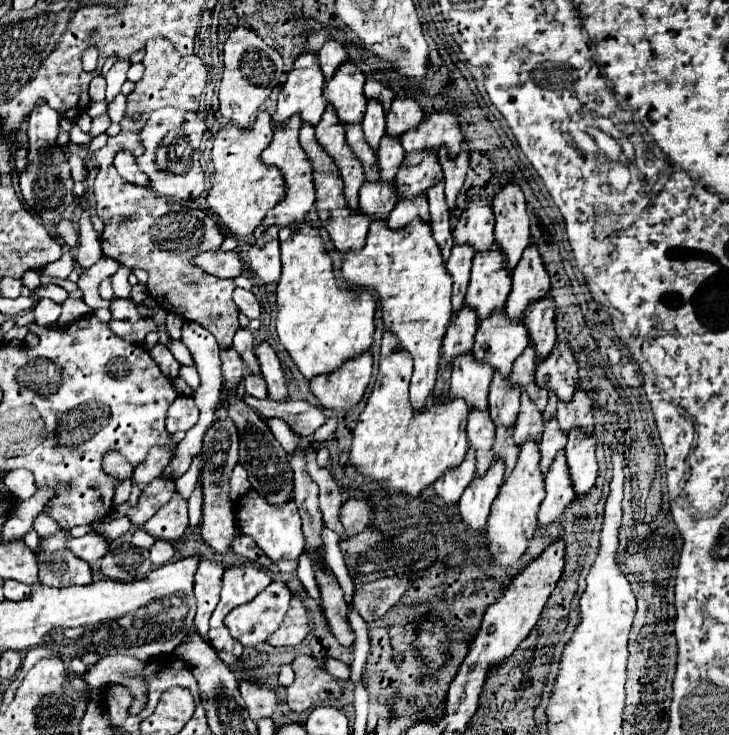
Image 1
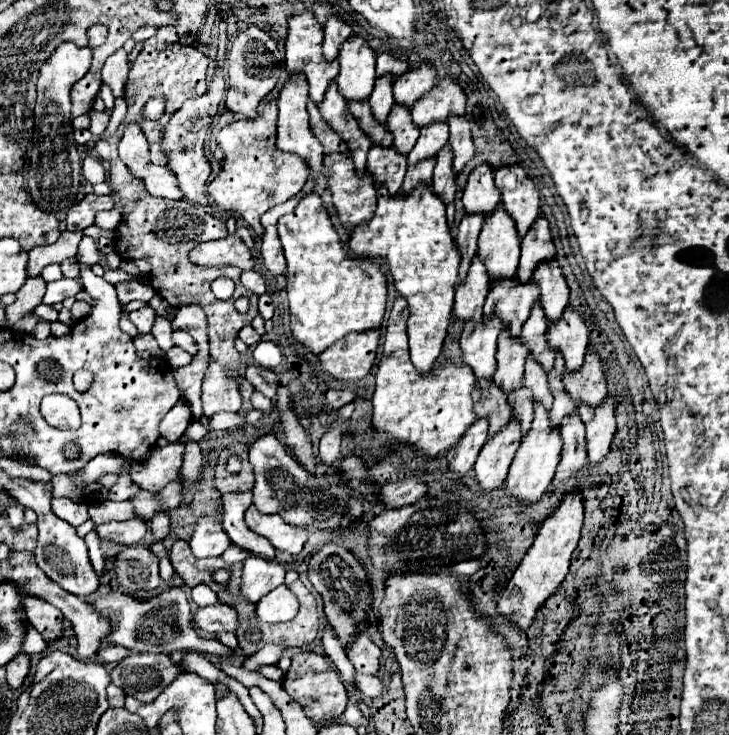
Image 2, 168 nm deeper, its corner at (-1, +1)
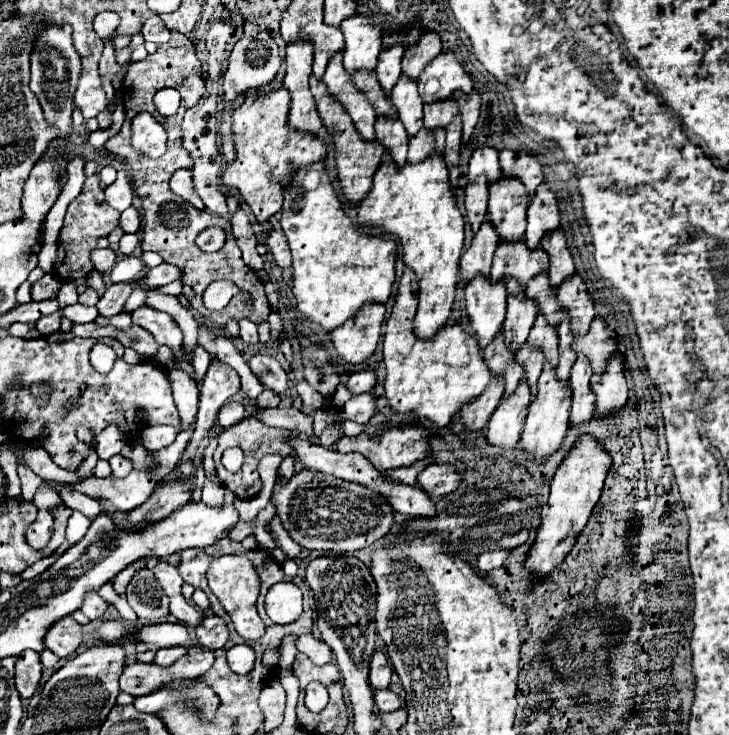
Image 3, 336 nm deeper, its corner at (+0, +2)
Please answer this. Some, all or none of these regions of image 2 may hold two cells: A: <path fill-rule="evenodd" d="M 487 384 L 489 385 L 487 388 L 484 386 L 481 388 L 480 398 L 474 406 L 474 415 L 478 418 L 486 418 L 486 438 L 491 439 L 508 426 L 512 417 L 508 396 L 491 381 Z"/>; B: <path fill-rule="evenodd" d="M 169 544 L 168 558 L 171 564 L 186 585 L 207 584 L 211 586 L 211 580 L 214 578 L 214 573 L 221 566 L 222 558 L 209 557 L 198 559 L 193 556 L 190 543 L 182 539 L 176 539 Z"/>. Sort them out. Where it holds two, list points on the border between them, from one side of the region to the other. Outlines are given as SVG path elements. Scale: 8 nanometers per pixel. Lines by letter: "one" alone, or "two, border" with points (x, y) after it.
A: one
B: one

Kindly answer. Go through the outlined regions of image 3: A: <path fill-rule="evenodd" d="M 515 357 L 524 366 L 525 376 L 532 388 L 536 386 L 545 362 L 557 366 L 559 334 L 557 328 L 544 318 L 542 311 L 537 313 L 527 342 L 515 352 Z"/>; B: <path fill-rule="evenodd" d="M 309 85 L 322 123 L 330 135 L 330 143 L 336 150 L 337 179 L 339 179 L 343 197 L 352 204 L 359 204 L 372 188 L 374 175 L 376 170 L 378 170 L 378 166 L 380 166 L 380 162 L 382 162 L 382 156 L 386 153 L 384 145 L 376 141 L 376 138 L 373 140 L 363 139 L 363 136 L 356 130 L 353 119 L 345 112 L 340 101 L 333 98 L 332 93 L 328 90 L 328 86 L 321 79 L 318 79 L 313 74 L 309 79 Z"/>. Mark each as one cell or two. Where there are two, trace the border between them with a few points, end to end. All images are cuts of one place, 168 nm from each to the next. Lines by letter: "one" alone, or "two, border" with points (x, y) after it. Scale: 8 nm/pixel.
A: two, border (526, 342), (535, 345), (542, 352), (545, 361)
B: one

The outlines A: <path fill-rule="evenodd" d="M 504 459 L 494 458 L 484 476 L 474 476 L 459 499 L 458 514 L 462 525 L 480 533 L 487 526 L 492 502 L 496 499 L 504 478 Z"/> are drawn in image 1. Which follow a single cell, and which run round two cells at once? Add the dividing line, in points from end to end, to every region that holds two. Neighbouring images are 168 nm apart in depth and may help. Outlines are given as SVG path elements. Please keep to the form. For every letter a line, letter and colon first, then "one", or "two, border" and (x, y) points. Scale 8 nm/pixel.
A: one

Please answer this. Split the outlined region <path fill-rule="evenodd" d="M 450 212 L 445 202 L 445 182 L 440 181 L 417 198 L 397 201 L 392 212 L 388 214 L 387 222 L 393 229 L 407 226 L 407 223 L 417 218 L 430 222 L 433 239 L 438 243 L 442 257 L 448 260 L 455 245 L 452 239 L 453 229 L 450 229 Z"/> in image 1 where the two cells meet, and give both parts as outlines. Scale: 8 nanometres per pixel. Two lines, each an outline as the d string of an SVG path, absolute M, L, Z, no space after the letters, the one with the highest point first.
M445 182L436 183L435 186L431 187L431 190L427 190L426 194L429 201L429 222L433 239L438 243L442 257L448 260L455 244L454 239L452 239L453 229L450 229L451 210L445 202Z
M426 193L419 194L417 198L403 198L396 202L392 212L388 214L388 225L393 229L407 226L414 219L429 222L429 201Z

